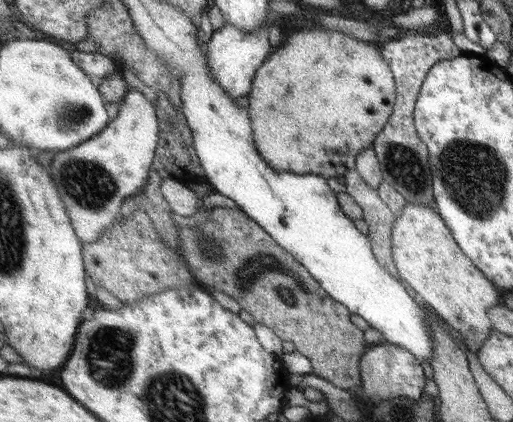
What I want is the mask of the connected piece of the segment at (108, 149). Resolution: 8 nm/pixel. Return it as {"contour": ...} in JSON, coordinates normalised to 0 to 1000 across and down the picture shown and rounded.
{"contour":[[[271,213],[246,218],[232,270],[209,303],[152,348],[111,363],[99,386],[99,424],[127,481],[146,552],[164,578],[185,576],[232,514],[240,476],[271,457],[300,391],[314,291],[306,261]]]}

